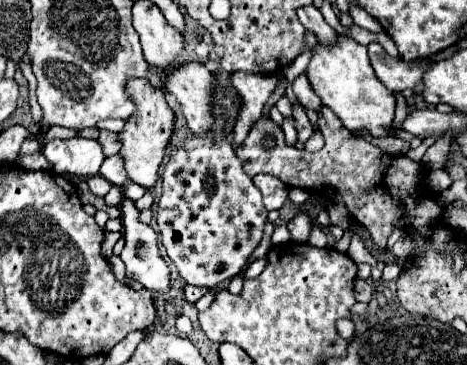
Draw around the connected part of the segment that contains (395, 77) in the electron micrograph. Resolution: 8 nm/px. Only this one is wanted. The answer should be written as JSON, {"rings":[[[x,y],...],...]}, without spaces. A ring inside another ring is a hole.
{"rings":[[[380,43],[368,45],[368,57],[378,81],[382,81],[382,85],[392,93],[412,89],[414,85],[418,85],[428,65],[428,61],[394,59],[382,49]]]}

